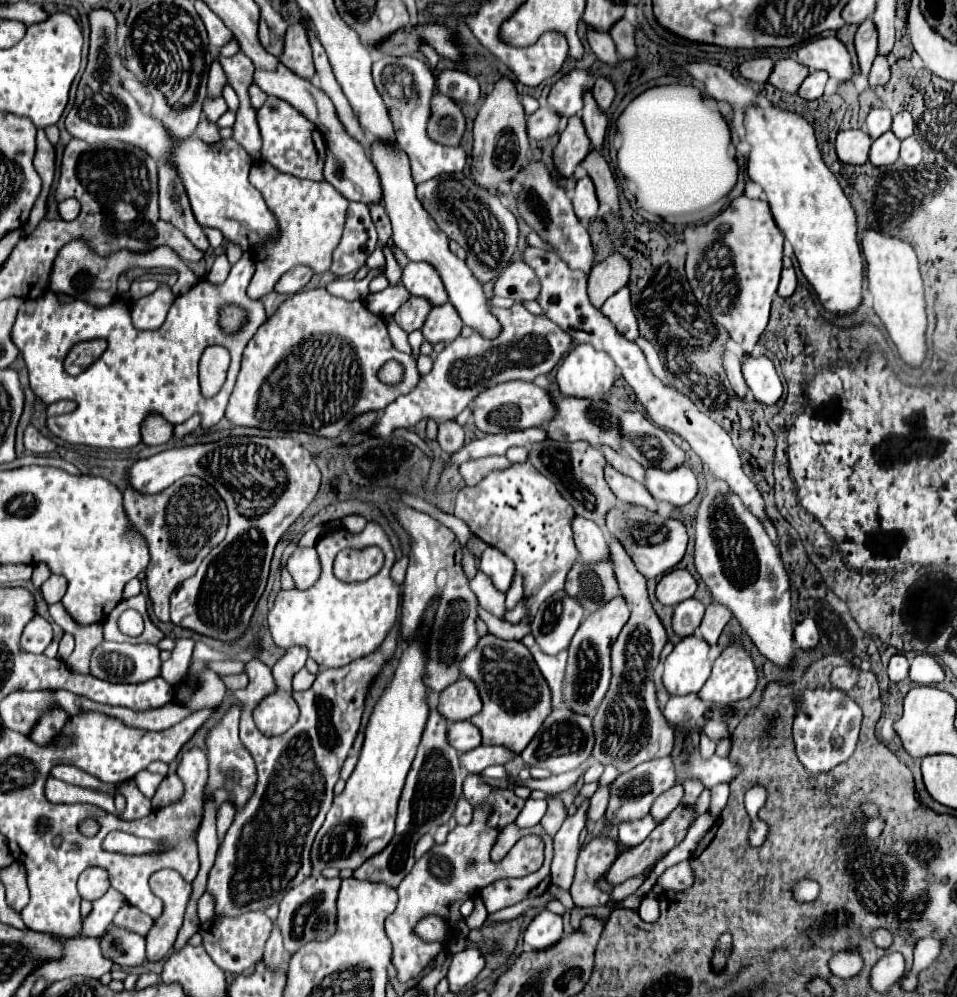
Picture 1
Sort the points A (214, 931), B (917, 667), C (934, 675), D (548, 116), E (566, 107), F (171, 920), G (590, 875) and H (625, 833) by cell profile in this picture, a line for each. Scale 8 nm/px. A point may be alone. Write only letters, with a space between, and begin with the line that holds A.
A
B C
D
E
F
G
H

